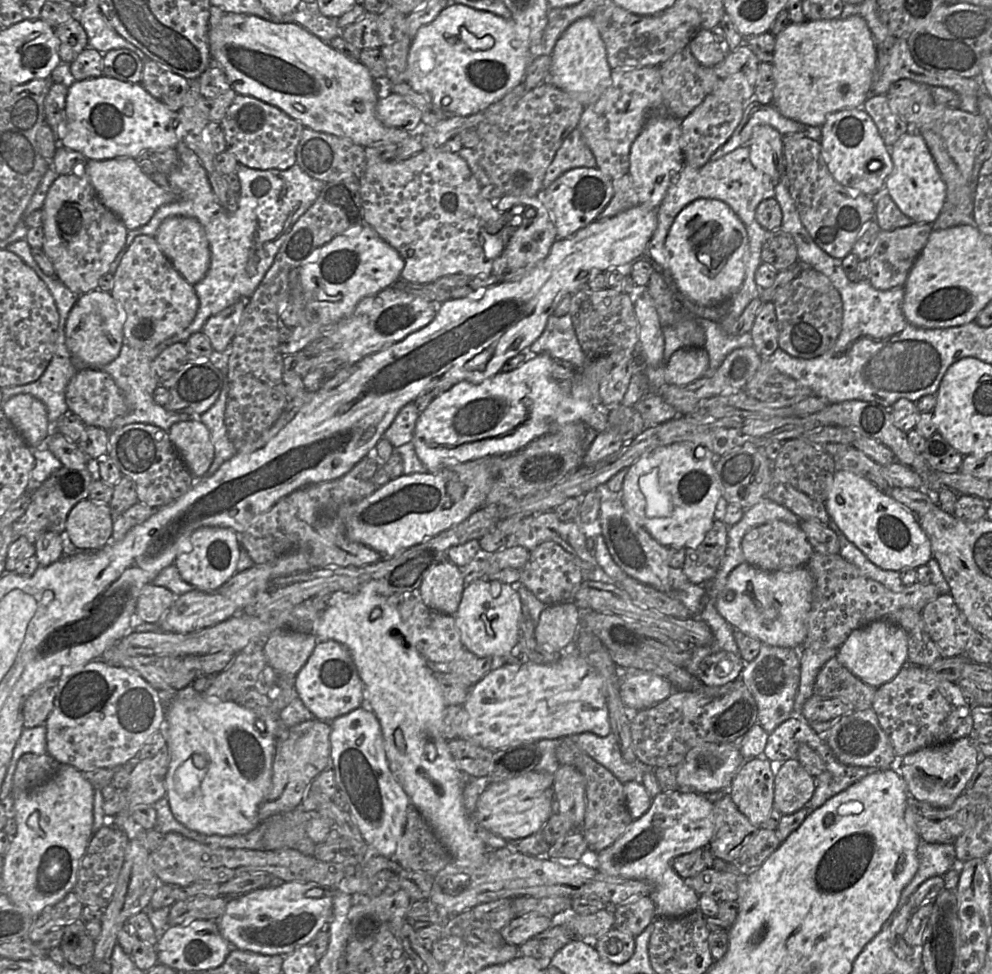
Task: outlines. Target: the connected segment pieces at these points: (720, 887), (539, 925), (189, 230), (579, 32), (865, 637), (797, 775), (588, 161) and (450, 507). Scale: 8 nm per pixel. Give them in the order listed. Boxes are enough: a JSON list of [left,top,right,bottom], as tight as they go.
[[684,868,740,902],[500,913,551,946],[155,216,210,285],[544,16,612,107],[835,619,907,688],[774,759,816,815],[542,127,597,189],[344,456,504,557]]

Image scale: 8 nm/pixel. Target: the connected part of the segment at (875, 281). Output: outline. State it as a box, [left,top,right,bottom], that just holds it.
[867,223,933,290]

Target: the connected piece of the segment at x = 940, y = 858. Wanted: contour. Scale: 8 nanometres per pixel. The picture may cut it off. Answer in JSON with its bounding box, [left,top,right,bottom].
[892,840,963,915]

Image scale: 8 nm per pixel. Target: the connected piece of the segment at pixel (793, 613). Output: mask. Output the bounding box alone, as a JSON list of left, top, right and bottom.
[718,562,813,648]

